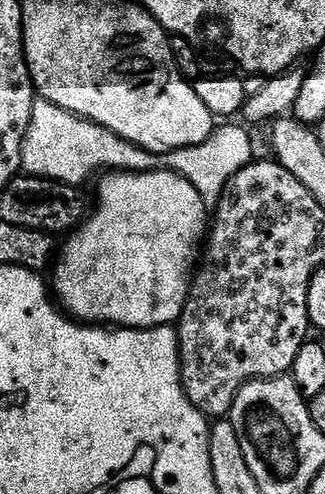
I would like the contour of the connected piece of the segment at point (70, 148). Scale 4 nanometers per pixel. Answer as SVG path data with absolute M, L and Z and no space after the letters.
M37 97L32 109L30 128L22 144L20 165L25 175L34 178L49 178L52 182L67 182L77 188L83 187L84 181L95 170L115 172L117 170L169 170L194 184L204 197L205 203L215 203L224 194L232 177L253 161L252 138L240 126L220 126L213 129L210 137L202 144L171 150L164 154L151 154L126 140L122 140L105 126L94 124L76 114L66 112L44 98Z

